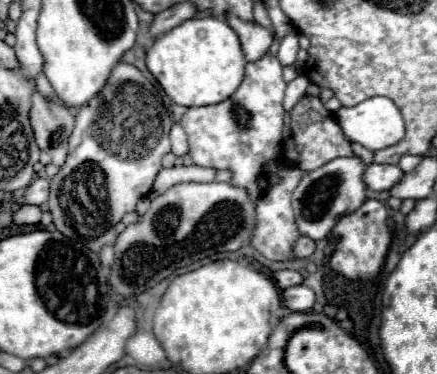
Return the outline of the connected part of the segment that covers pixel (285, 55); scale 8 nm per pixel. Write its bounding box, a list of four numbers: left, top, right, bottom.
[277,32,301,70]

